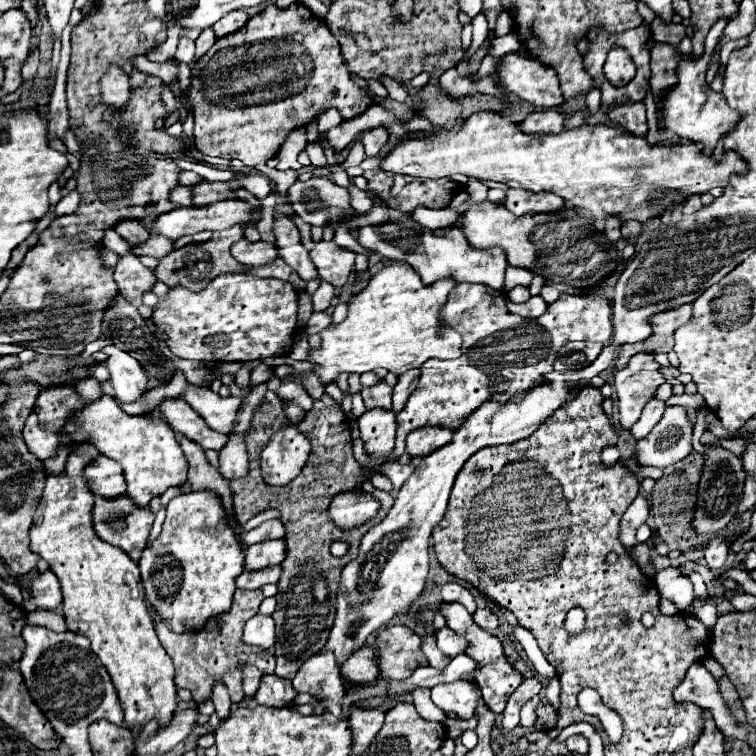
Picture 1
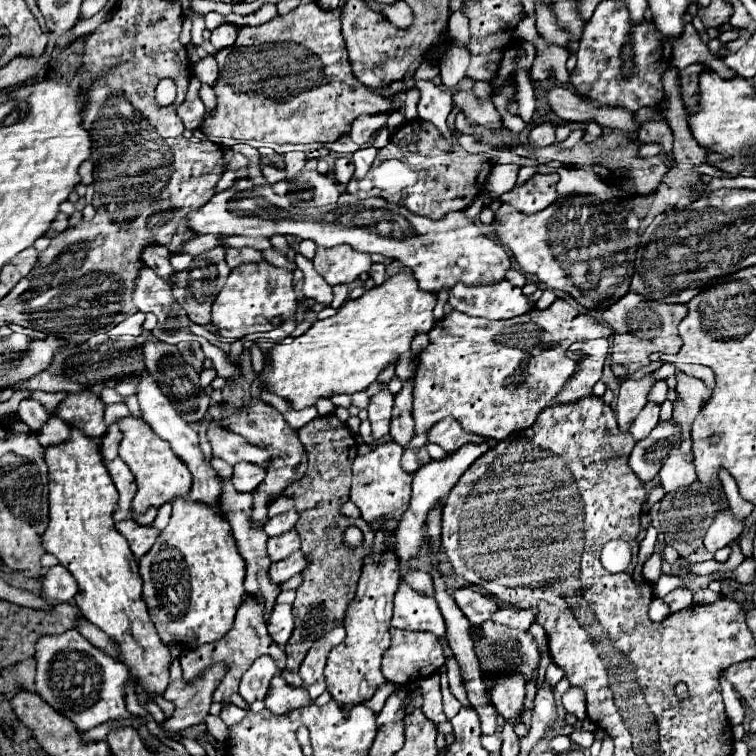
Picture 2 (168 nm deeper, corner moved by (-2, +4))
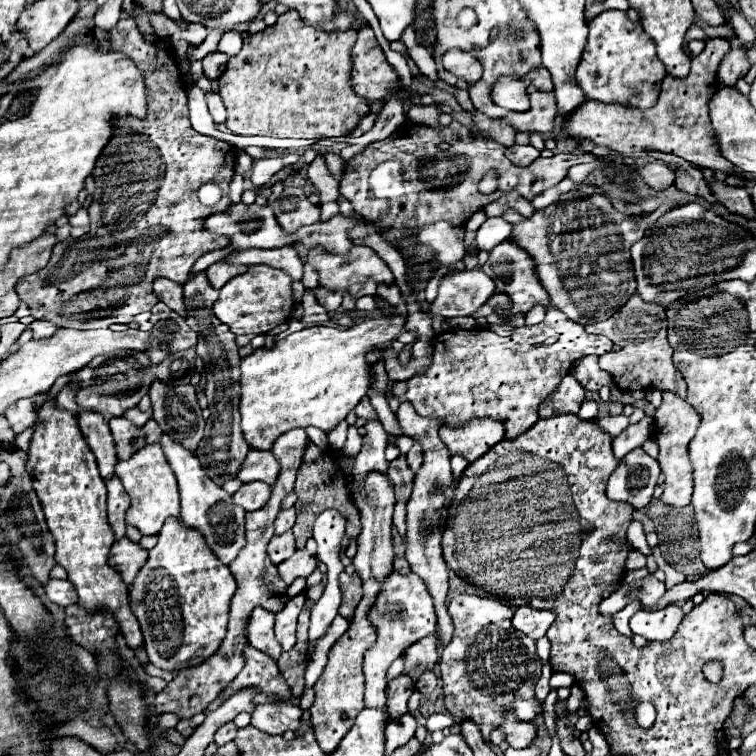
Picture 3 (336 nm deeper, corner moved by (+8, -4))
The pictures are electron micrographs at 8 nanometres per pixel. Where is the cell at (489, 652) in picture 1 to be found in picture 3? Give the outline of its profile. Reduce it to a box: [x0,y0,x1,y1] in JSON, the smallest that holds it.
[499,710,535,748]

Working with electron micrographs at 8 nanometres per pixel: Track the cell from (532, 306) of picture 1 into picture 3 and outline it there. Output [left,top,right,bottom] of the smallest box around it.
[429,270,493,318]

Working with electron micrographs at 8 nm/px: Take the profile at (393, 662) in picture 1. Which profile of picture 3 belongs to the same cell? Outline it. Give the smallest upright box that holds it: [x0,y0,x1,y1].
[403,636,437,680]

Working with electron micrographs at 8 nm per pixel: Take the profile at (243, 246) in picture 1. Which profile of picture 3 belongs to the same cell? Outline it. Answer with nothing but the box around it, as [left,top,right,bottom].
[207,262,249,290]

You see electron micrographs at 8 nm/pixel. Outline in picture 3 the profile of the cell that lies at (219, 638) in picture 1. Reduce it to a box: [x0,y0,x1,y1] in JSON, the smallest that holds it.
[209,642,291,710]

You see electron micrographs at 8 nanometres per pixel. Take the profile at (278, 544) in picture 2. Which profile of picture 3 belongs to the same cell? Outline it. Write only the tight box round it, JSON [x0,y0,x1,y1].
[267,530,295,564]

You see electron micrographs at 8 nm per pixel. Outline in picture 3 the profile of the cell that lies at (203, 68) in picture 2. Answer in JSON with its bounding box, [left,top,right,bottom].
[205,92,227,122]

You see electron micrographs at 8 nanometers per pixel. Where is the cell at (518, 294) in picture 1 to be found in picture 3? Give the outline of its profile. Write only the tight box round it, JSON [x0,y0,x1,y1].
[481,240,549,314]

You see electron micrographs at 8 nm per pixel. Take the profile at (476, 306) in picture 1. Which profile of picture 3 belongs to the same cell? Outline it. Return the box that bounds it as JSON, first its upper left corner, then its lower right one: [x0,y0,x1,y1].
[407,306,611,438]

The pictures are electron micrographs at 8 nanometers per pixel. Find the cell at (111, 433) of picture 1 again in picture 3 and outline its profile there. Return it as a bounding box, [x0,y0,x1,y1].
[115,444,179,534]

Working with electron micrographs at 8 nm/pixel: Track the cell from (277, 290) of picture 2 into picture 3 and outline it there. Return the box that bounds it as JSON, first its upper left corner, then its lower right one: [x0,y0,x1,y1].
[213,266,293,334]

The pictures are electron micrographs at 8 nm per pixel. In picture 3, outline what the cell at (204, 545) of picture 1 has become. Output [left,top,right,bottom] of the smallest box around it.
[129,518,237,670]

